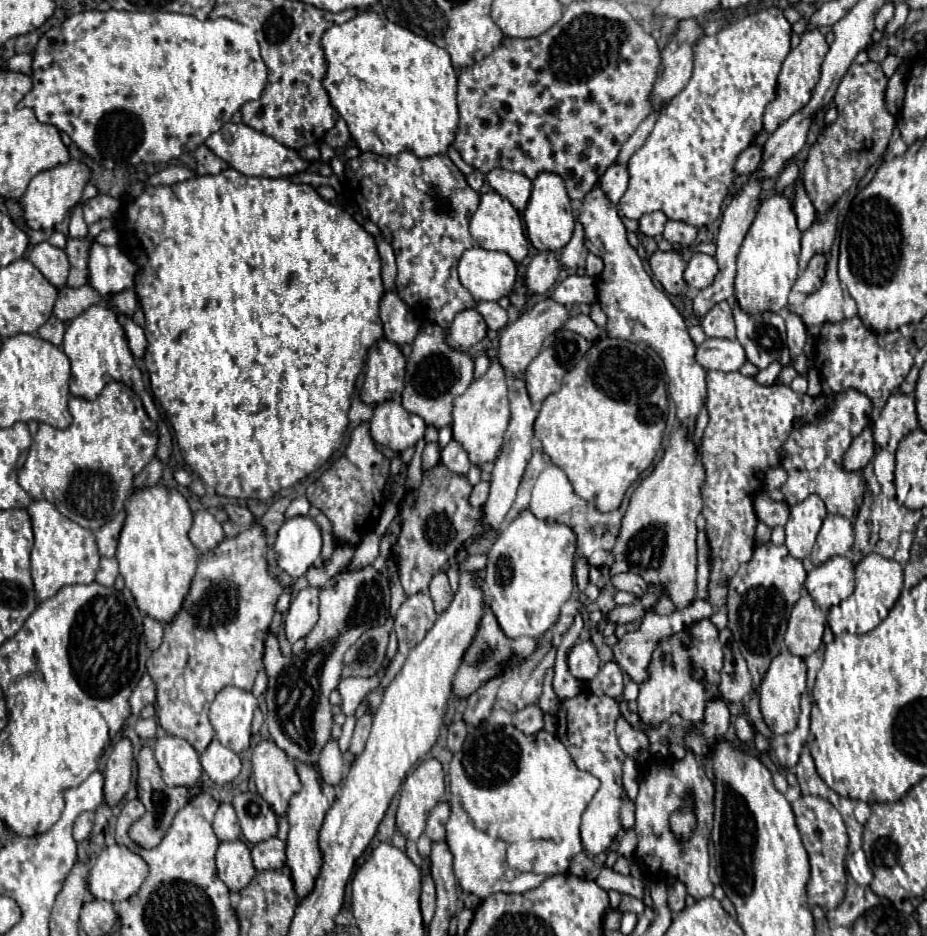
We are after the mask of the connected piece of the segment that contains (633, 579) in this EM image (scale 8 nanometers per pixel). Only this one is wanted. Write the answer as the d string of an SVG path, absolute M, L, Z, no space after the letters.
M631 572L611 576L611 584L617 590L625 590L625 592L631 592L635 596L643 596L645 594L645 580L641 576L637 576L637 574L631 574Z

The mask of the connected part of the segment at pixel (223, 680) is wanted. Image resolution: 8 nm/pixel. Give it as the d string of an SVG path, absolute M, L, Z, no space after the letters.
M253 524L237 536L225 538L217 548L199 556L199 566L189 594L185 596L177 616L163 624L163 644L147 660L147 672L153 676L157 686L157 720L165 732L187 740L197 752L203 752L209 746L213 740L213 726L207 718L209 706L225 686L237 686L247 692L253 688L257 674L263 670L265 638L269 634L277 598L283 590L285 586L281 580L269 572L267 542L261 524Z

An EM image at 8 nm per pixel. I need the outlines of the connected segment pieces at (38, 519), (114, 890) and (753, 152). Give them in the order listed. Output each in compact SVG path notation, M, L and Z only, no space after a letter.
M47 500L31 502L27 512L31 516L35 534L35 546L31 550L31 576L37 600L45 602L49 596L55 596L63 586L69 584L91 584L99 568L99 552L93 532L65 518Z
M121 844L101 850L89 870L89 892L107 902L121 902L137 894L149 874L141 856Z
M751 144L747 150L743 150L735 162L735 172L737 174L751 174L757 170L759 160L761 160L761 146Z

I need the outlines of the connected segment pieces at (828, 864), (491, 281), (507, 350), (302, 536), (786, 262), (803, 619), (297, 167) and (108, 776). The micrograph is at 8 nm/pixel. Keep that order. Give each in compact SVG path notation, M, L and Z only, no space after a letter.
M801 796L791 806L795 812L797 828L801 832L805 850L809 854L809 862L811 862L811 880L807 882L809 902L821 908L833 910L841 904L845 896L845 882L847 882L845 856L847 856L849 838L847 838L847 830L841 820L841 814L837 812L837 808L833 808L833 804L829 804L827 800L819 796Z
M471 248L459 260L459 280L477 302L509 296L515 274L517 266L505 252Z
M551 296L543 298L541 302L537 302L533 308L529 308L525 314L521 314L513 324L505 326L505 330L501 332L499 354L497 354L501 366L505 370L509 370L513 376L521 376L525 372L525 368L529 366L529 362L541 352L543 340L547 336L551 336L553 332L557 332L567 322L569 316L571 316L571 312L567 310L567 306L557 304Z
M309 516L289 518L279 528L273 550L279 568L293 578L299 578L319 558L321 528Z
M773 194L771 198L763 200L737 256L735 296L745 312L781 312L787 308L787 296L797 280L799 248L801 230L797 228L797 216L793 212L791 198L785 194Z
M803 592L789 616L789 628L785 632L785 644L795 656L807 658L819 646L825 630L825 614L815 606L813 598Z
M227 122L219 132L213 132L209 140L205 140L205 146L225 160L231 168L245 176L261 176L261 178L281 178L291 176L295 172L301 172L307 168L307 162L299 158L299 154L279 142L275 142L271 136L265 136L263 132L257 132L249 128L247 124L233 124Z
M127 738L113 746L113 752L105 768L105 804L117 806L129 790L133 772L133 746Z

